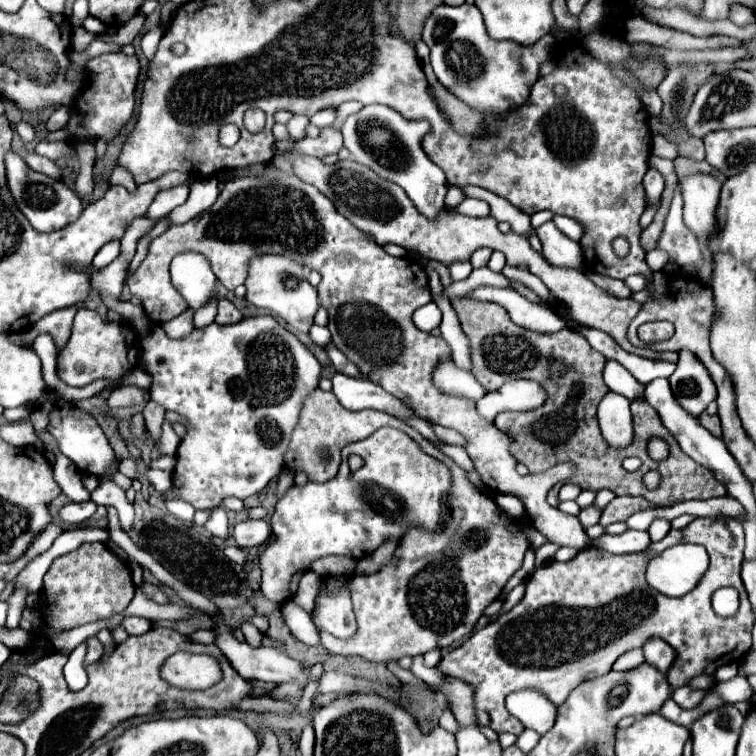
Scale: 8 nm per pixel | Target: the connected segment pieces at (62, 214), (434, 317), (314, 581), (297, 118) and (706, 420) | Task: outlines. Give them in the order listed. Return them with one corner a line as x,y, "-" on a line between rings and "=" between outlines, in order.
16,153
6,155
6,175
8,175
8,187
12,191
16,205
20,207
20,211
26,215
26,219
36,231
56,231
76,221
76,217
82,213
80,197
64,179
56,179
56,177
48,177
44,173
32,171
=
428,303
428,305
424,305
424,307
420,307
416,313
414,313
414,323
416,323
416,327
418,329
422,329
422,331
432,331
432,329
436,329
438,325
440,325
440,321
442,321
442,313
440,313
440,309
436,307
436,303
=
306,571
300,579
300,585
298,585
298,591
294,595
294,603
300,605
302,609
306,609
306,613
312,613
314,609
314,599
318,595
318,589
320,589
320,577
314,573
314,571
=
294,115
290,121
288,121
288,131
292,135
292,139
304,139
306,137
306,127
308,127
308,117
304,115
=
702,413
700,417
700,423
712,433
712,435
716,435
716,437
720,437
722,435
722,431
720,431
720,419
718,419
718,415
708,415
708,413

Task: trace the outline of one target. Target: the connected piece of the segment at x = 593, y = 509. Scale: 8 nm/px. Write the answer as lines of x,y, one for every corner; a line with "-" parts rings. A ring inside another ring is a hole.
588,505
588,509
584,507
582,511
580,511
580,515
578,515
578,519
580,519
580,523
584,525
584,527
590,527
590,525
596,525
598,521
600,521
600,509
596,507
596,505

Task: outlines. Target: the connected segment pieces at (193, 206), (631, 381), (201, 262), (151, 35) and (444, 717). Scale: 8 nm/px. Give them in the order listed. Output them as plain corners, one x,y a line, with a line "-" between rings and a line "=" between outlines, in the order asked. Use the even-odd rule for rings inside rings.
208,177
208,179
196,179
190,185
190,195
188,201
176,209
172,209
166,219
170,223
186,223
192,217
196,217
198,213
206,211
218,197
220,189
218,189
218,181
=
608,359
604,365
604,381
610,387
610,391
616,391
630,401
644,399
644,385
638,383
626,367
622,367
618,361
=
186,251
176,255
170,265
170,275
172,285
192,309
202,307
214,295
216,275
212,273
208,259
204,259
200,253
=
158,23
154,29
150,29
150,31
142,37
142,51
144,51
146,59
154,59
160,37
162,37
162,23
=
442,709
440,711
440,727
444,727
446,731
450,731
450,733
456,733
456,729
458,729
458,725
456,725
456,719
454,719
454,715
450,713
450,709

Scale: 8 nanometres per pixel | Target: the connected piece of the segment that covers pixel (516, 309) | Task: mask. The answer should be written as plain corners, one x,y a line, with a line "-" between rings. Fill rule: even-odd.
478,287
476,291
470,293
476,299
482,301
494,301
498,305
502,305
510,319
528,329
528,331
536,331
536,333
556,333
560,329
564,329
564,321
550,311
544,305
532,303
526,297
522,297
518,291
514,289
496,289
496,287

